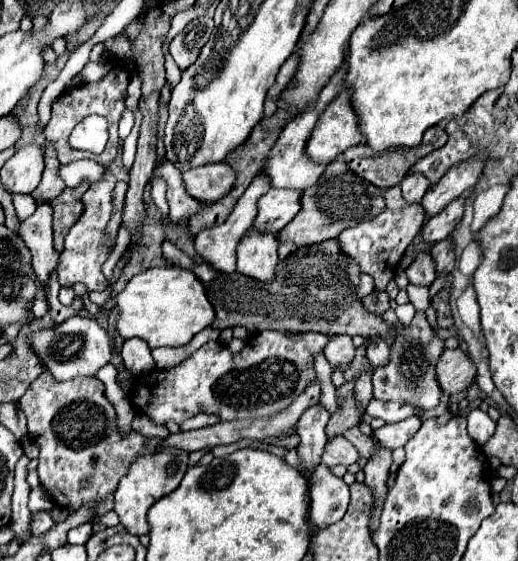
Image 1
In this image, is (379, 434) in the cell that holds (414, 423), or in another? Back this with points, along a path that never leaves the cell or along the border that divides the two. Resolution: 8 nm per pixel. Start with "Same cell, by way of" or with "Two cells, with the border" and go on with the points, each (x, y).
Same cell, by way of (396, 428)

